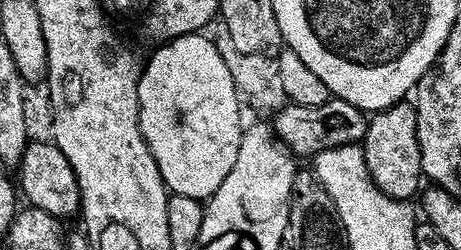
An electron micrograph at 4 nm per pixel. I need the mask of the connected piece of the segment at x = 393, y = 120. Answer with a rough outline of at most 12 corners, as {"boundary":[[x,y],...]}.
{"boundary":[[400,102],[370,117],[361,142],[376,184],[401,200],[423,176],[419,117]]}

